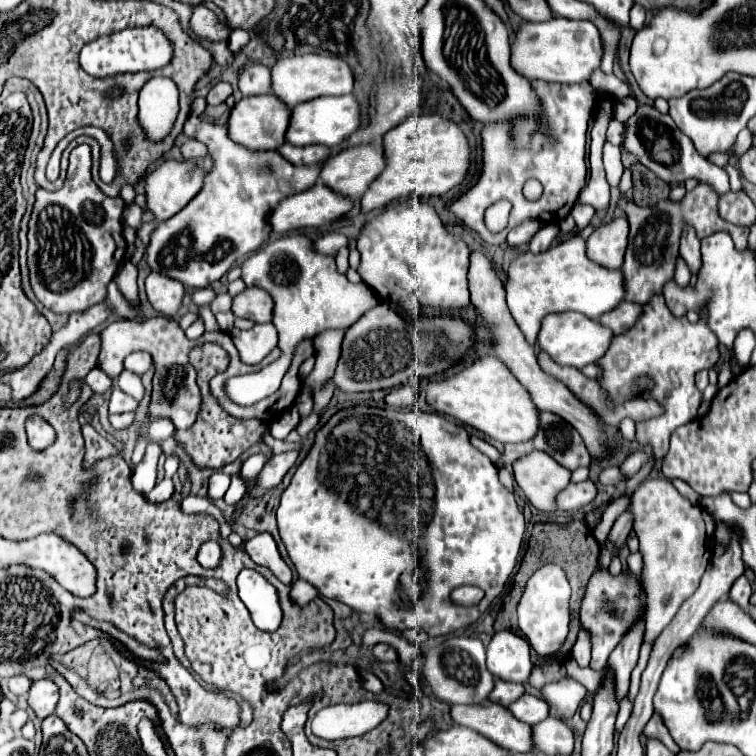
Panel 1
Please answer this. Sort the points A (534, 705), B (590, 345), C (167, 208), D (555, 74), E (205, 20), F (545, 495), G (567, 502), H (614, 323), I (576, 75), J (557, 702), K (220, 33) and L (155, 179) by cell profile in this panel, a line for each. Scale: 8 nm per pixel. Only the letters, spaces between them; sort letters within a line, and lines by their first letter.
A
B
C L
D I
E K
F
G
H
J

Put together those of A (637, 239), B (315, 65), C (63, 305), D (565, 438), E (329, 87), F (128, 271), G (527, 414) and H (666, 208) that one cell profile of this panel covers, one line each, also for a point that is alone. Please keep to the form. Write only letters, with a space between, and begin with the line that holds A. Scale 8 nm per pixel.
A H
B E
C
D
F
G

